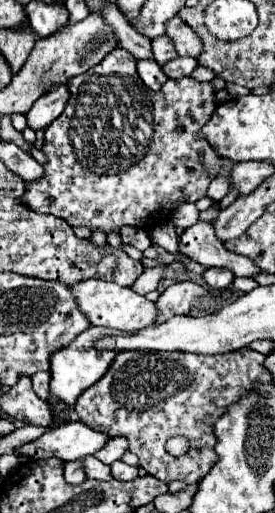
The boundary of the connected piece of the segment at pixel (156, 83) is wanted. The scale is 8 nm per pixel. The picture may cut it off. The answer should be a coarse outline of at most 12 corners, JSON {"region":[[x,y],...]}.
{"region":[[154,59],[138,61],[146,87],[160,89],[168,79]]}

